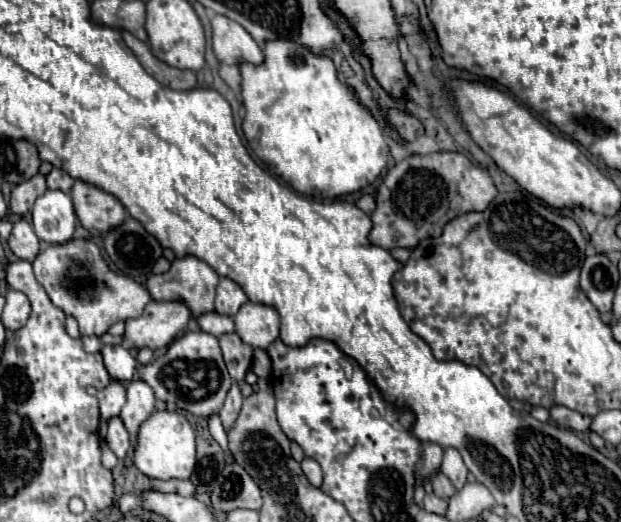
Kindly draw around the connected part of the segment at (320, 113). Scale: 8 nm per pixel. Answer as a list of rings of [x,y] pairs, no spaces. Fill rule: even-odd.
[[[272,40],[272,42],[266,42],[262,44],[264,48],[264,64],[260,66],[254,66],[254,64],[240,64],[240,74],[242,74],[242,96],[244,96],[244,108],[246,108],[246,116],[244,116],[244,134],[246,134],[246,140],[250,144],[250,148],[254,150],[254,154],[266,164],[270,166],[270,170],[280,176],[284,182],[288,182],[296,192],[302,192],[306,196],[312,196],[312,198],[338,198],[338,196],[346,196],[346,194],[352,194],[352,192],[358,192],[362,188],[366,188],[370,182],[374,182],[380,172],[386,168],[386,162],[388,162],[388,144],[384,140],[384,134],[382,134],[382,128],[378,124],[378,120],[370,114],[370,110],[366,106],[362,106],[356,98],[356,94],[344,86],[340,80],[338,80],[338,72],[336,72],[336,66],[334,62],[328,58],[328,56],[316,56],[312,54],[310,50],[306,50],[304,46],[296,44],[296,42],[288,42],[288,40]]]

